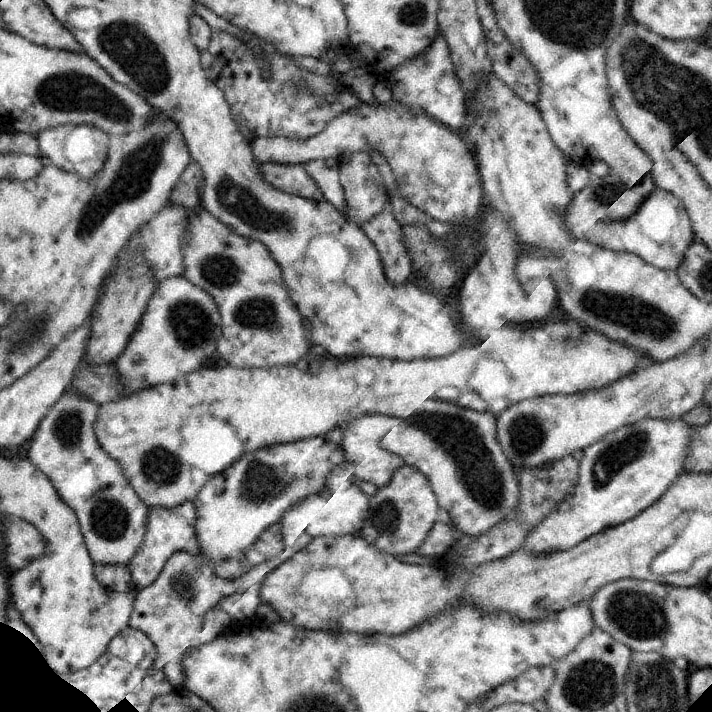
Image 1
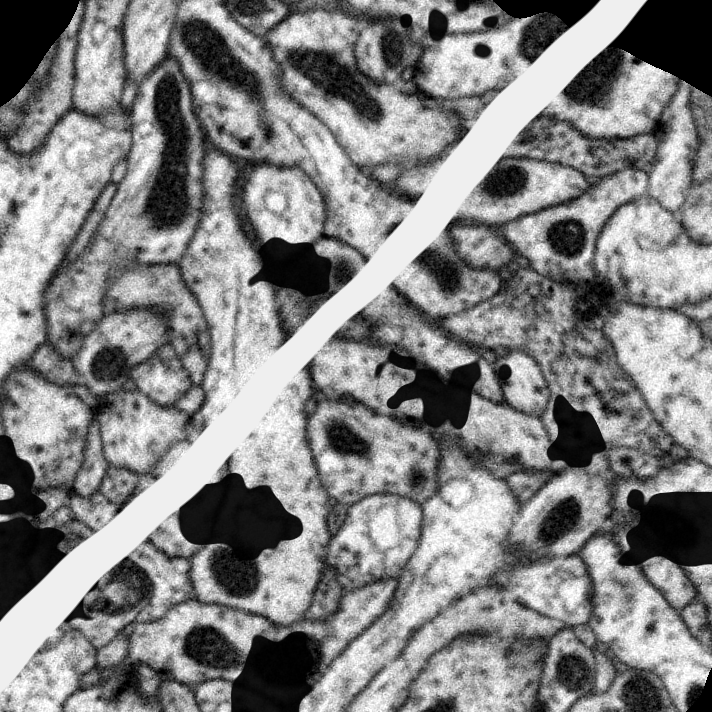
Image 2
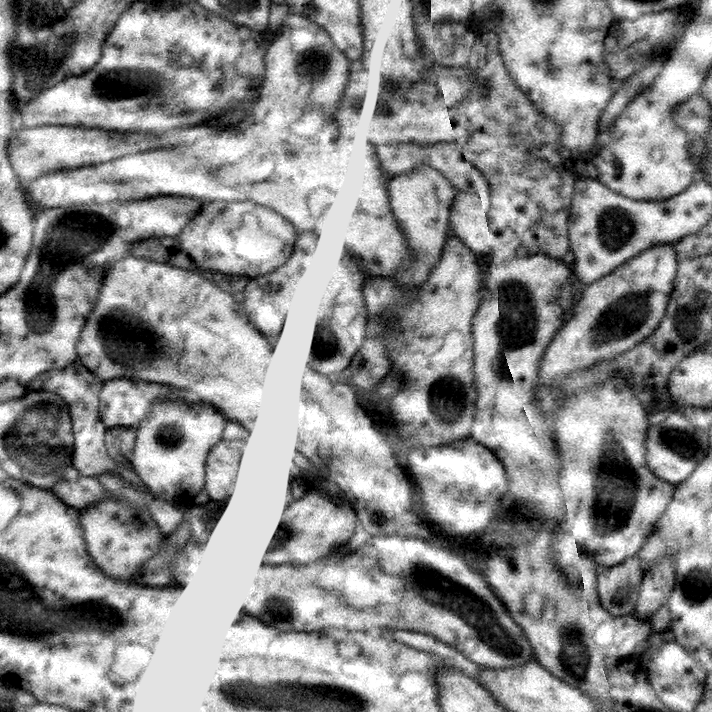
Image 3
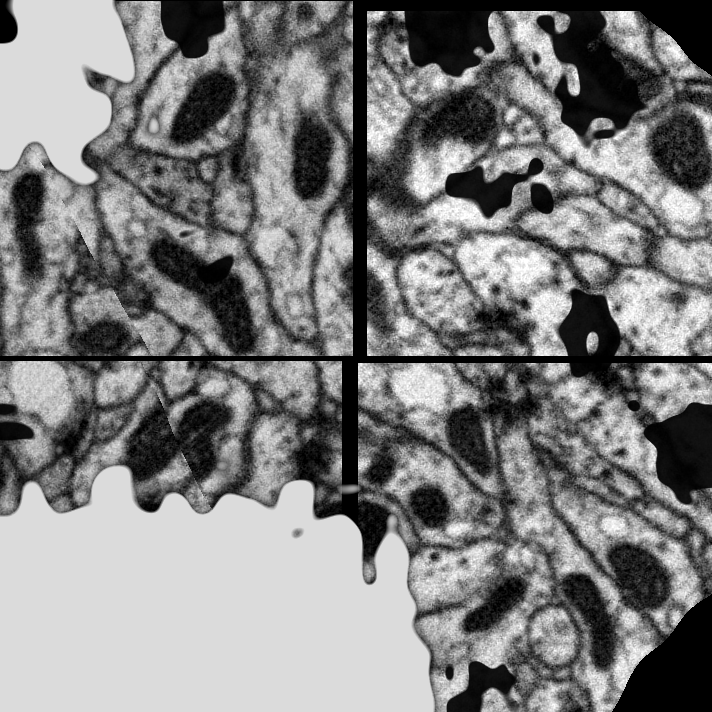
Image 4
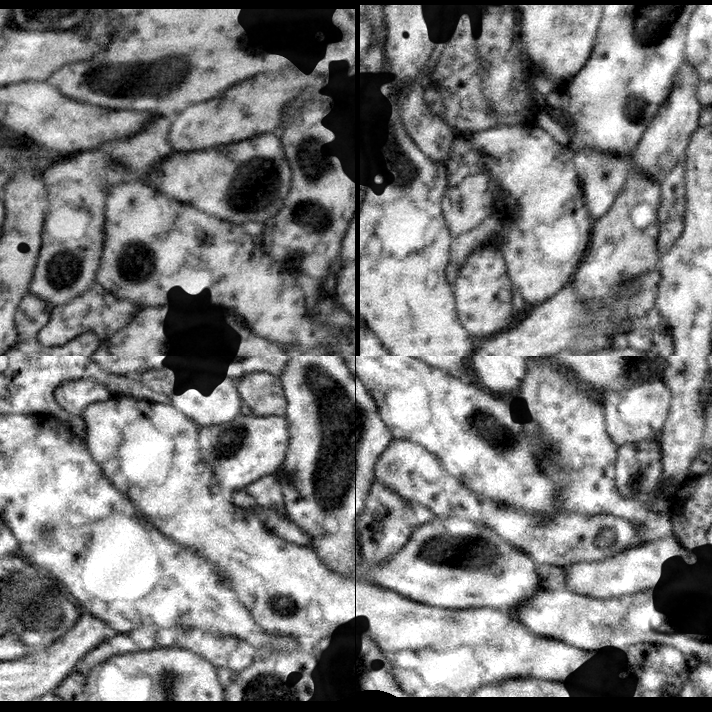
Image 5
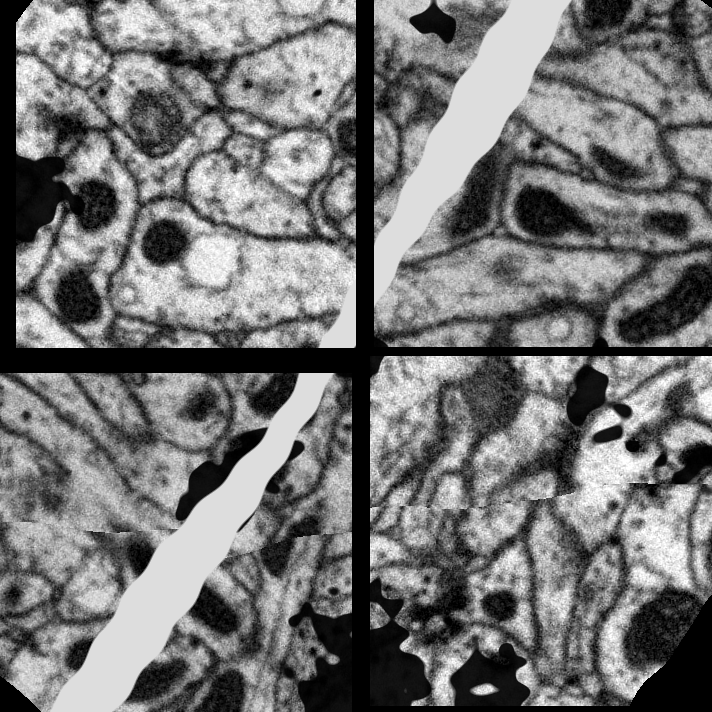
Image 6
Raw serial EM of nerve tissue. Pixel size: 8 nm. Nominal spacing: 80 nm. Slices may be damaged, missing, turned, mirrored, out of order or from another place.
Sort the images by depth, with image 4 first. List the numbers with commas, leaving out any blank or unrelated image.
4, 5, 1, 6, 2, 3

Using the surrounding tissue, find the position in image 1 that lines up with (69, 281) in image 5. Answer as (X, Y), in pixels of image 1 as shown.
(122, 522)

